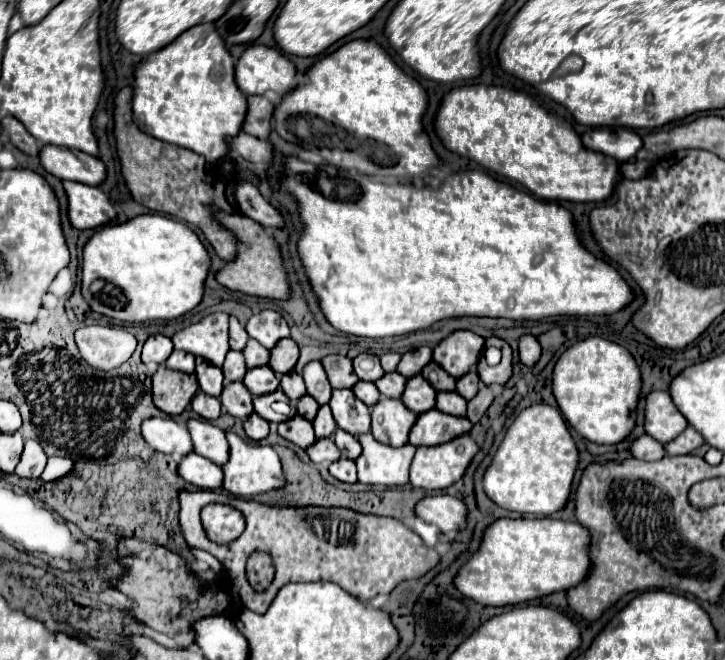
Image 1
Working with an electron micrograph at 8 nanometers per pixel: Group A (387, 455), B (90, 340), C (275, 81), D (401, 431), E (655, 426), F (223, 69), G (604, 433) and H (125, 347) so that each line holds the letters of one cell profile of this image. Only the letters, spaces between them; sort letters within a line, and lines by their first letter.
A
B H
C
D
E
F
G

